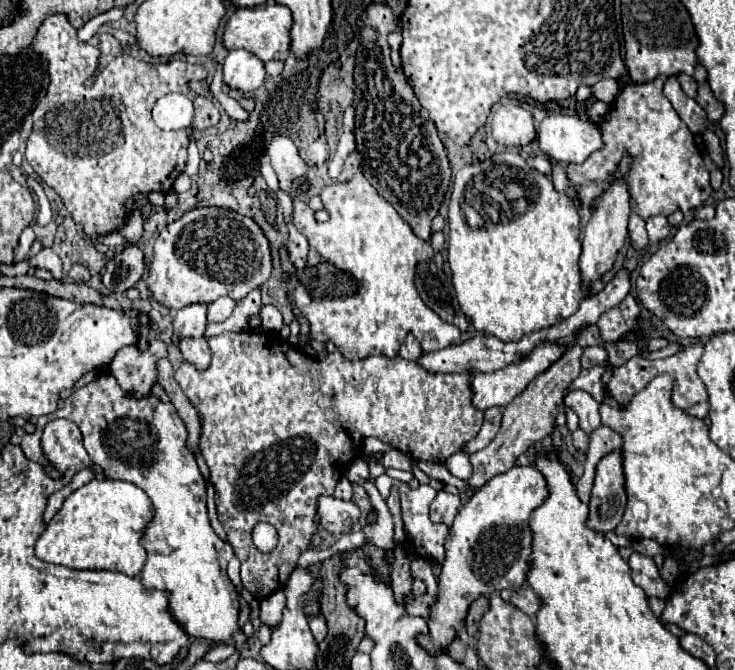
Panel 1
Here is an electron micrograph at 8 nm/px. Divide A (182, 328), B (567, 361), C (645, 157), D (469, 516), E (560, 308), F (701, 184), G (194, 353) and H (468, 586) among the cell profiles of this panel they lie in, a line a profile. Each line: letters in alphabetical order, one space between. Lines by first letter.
A
B
C F
D H
E
G

